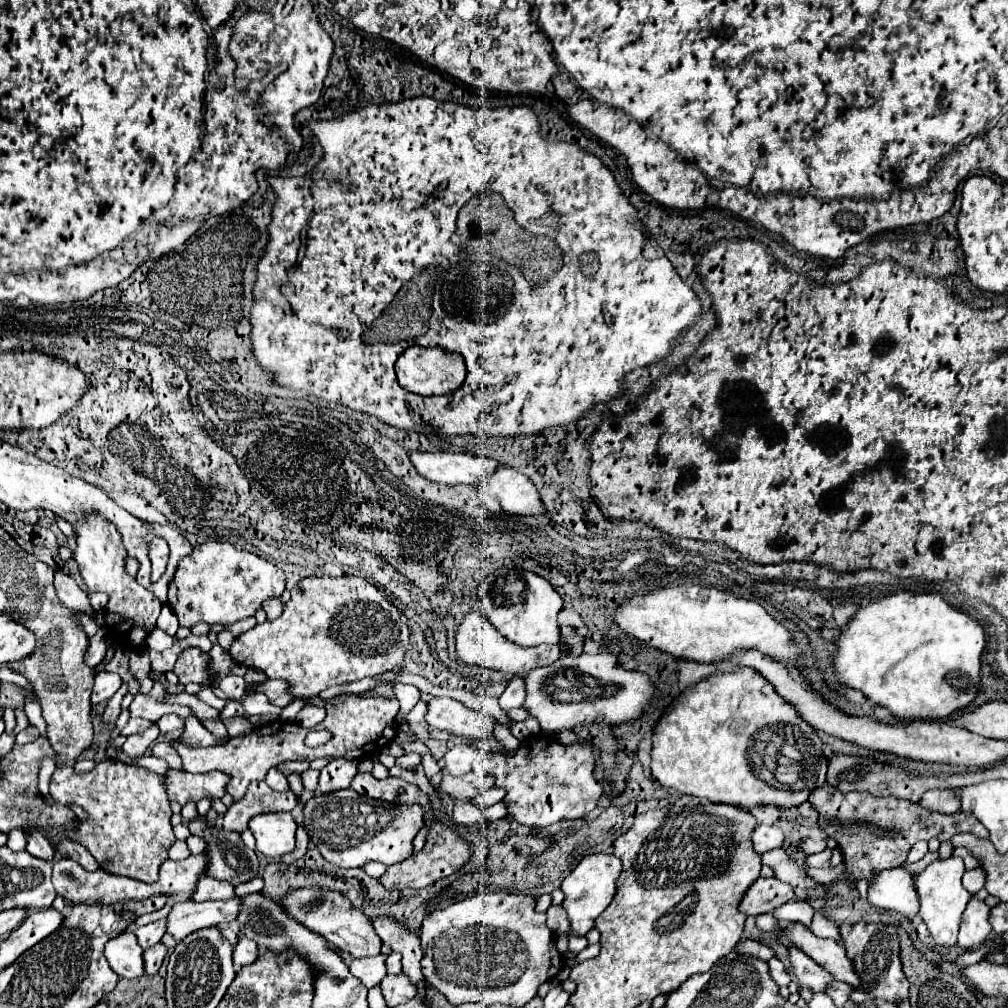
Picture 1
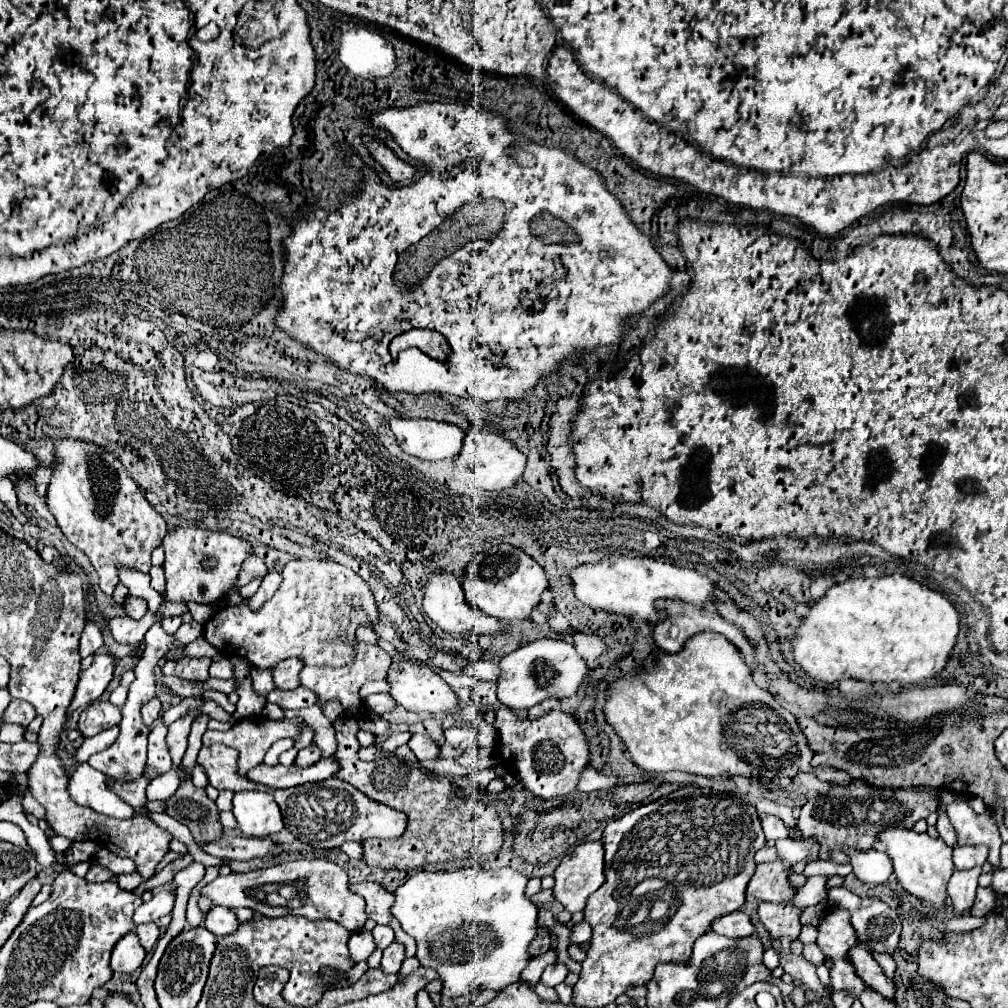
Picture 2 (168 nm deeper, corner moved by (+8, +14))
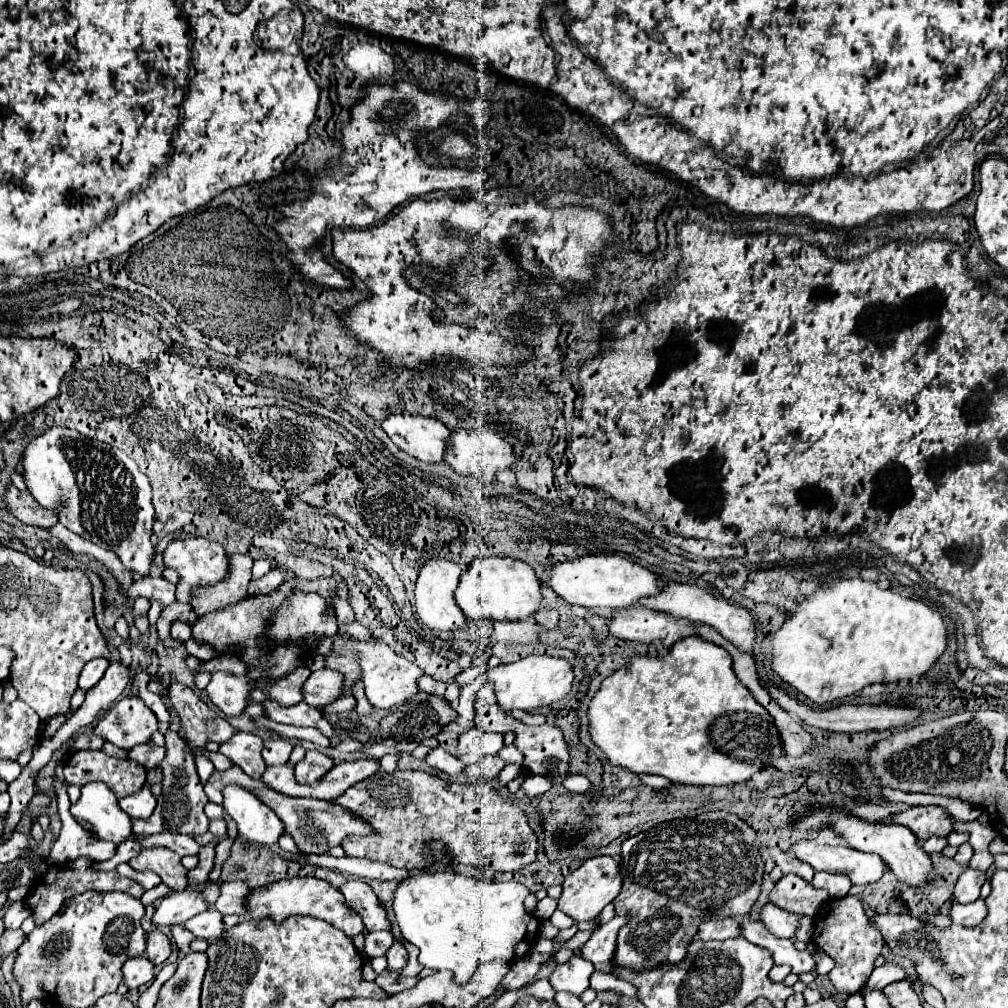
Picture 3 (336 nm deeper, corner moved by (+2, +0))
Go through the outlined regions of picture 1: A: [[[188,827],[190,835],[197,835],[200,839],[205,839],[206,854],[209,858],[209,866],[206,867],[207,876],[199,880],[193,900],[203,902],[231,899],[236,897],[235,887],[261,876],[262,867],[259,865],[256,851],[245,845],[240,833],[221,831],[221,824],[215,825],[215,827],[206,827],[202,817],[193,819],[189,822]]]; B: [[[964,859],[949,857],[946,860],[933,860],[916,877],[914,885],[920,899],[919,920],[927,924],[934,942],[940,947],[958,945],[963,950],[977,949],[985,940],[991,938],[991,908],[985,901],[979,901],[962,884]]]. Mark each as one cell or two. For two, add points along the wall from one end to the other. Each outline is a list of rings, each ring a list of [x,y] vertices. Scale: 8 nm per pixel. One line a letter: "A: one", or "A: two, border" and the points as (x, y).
A: two, border (207, 876), (228, 881), (234, 887)
B: two, border (972, 895), (961, 914), (956, 944)

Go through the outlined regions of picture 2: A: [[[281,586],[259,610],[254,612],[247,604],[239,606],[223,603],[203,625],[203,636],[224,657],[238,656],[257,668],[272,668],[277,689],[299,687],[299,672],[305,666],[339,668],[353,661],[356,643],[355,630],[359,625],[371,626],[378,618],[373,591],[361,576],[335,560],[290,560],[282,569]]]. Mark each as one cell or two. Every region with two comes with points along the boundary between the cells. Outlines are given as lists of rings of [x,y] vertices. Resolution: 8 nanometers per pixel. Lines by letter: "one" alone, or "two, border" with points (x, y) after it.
A: two, border (305, 665), (299, 658), (292, 656), (281, 659), (273, 666)

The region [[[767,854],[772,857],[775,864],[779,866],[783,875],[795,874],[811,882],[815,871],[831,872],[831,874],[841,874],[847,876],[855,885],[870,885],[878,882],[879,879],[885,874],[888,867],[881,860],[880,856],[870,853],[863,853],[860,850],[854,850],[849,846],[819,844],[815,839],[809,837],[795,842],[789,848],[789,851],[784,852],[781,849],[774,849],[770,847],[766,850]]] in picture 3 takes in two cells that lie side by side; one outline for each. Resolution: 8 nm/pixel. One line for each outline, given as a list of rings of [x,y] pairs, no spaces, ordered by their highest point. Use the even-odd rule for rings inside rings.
[[[809,837],[795,842],[788,853],[807,862],[815,871],[847,876],[855,885],[878,882],[888,870],[880,856],[863,853],[849,846],[819,844]]]
[[[774,847],[768,848],[766,852],[772,857],[775,864],[779,866],[783,875],[791,873],[803,878],[806,882],[811,882],[815,874],[815,869],[811,865],[807,865],[807,862],[802,862],[799,858],[795,858],[795,856],[789,854],[787,851],[774,849]]]

